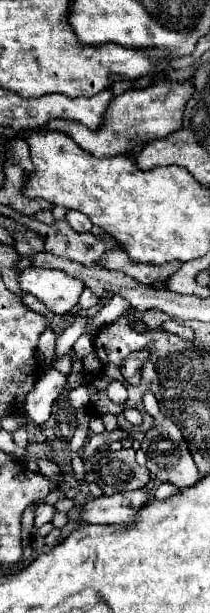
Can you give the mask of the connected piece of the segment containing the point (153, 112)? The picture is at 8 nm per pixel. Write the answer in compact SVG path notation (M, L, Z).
M161 79L157 83L151 83L143 89L129 89L123 95L117 95L113 99L113 105L109 105L109 113L105 113L105 129L85 129L83 125L77 125L75 121L61 121L53 119L45 129L59 129L65 131L81 149L93 153L95 157L113 157L117 153L129 151L133 145L145 141L145 139L157 139L165 137L177 129L183 127L183 111L187 101L193 97L193 81L173 81L173 79Z

